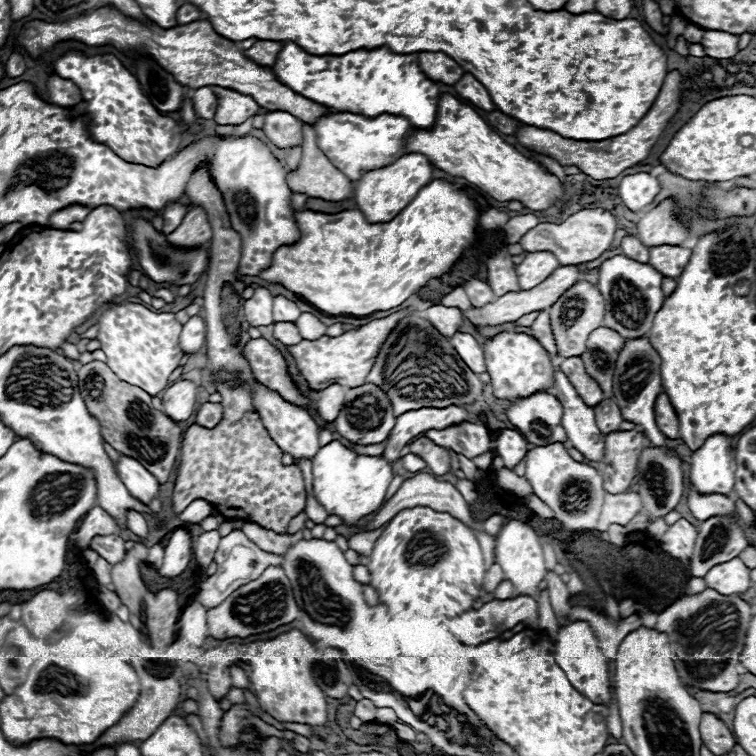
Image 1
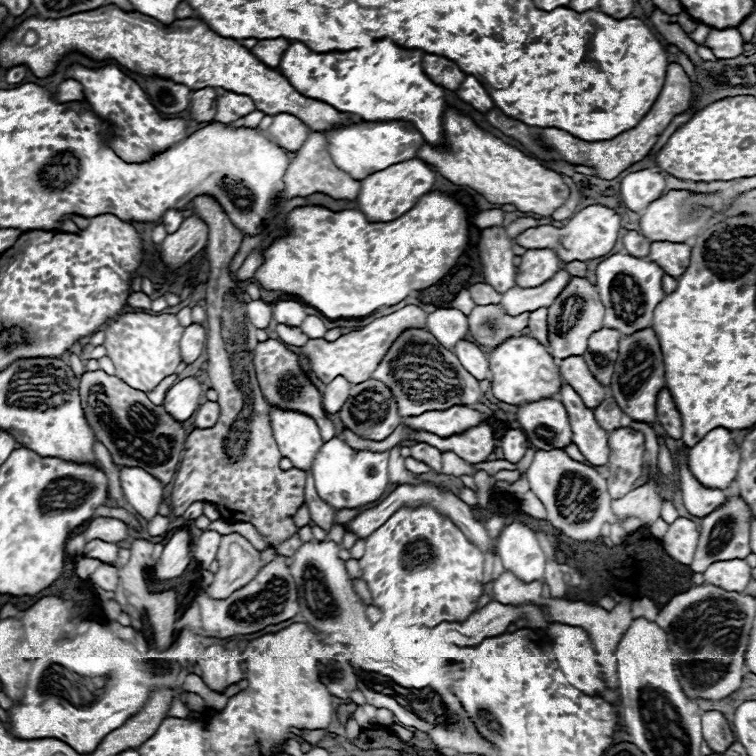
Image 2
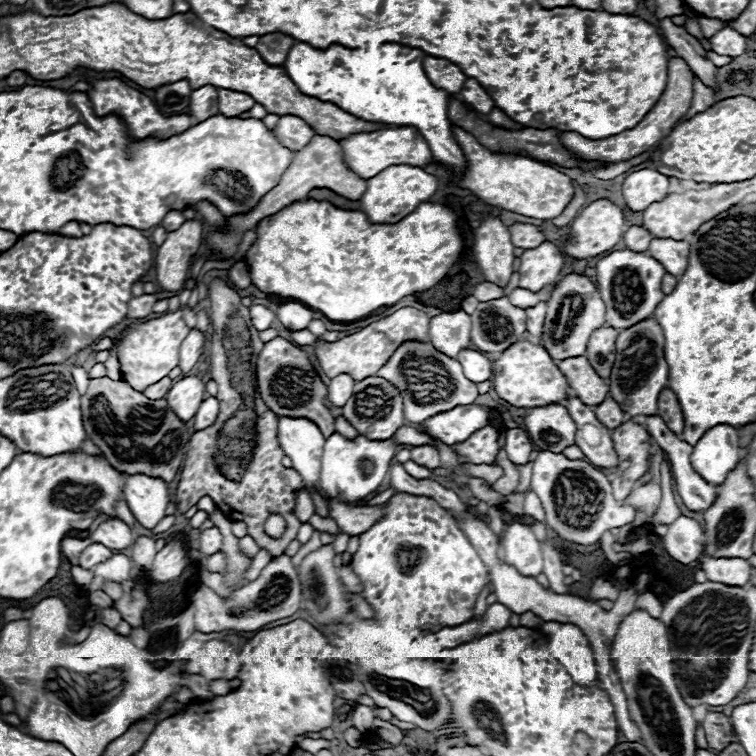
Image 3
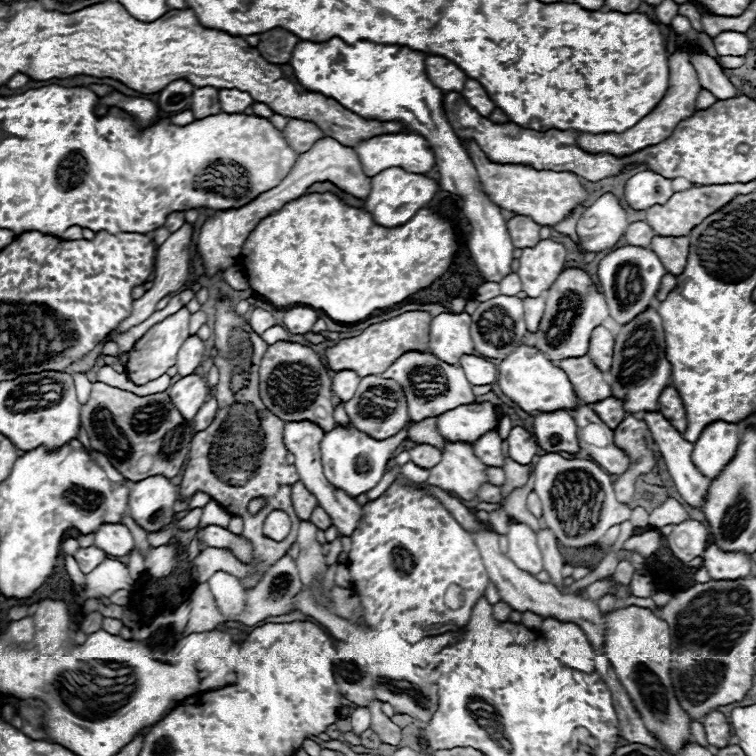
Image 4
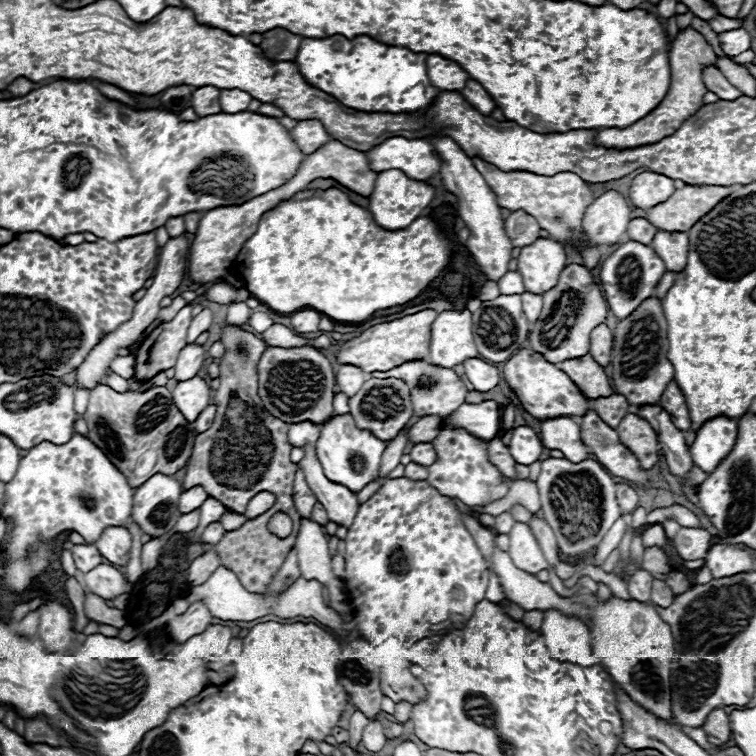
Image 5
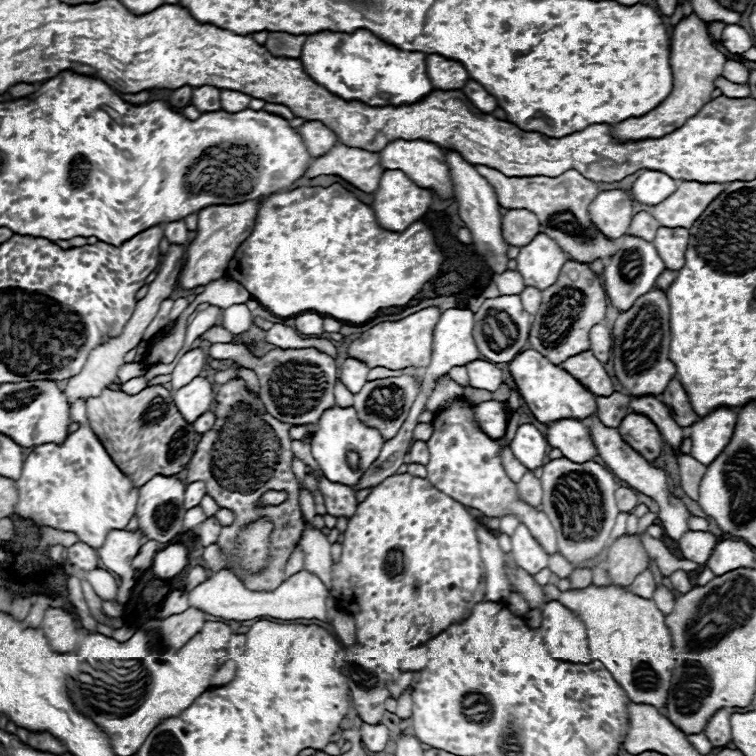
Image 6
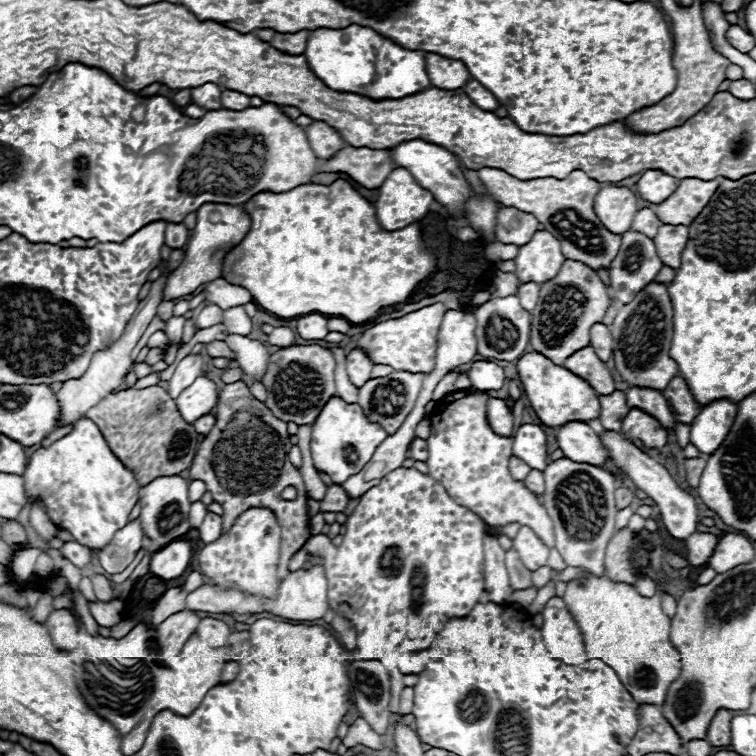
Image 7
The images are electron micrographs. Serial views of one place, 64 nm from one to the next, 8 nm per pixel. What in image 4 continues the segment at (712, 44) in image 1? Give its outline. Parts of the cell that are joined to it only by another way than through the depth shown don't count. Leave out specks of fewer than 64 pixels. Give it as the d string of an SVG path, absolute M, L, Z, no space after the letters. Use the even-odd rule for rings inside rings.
M722 32L714 36L714 46L720 56L742 56L750 50L750 40L744 32Z

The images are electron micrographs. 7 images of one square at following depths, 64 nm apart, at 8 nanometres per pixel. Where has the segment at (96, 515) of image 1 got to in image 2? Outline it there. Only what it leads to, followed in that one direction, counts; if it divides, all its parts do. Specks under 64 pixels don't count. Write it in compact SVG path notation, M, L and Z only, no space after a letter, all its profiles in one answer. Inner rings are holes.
M96 518L90 524L86 524L86 530L82 532L84 540L104 540L112 544L120 544L128 538L128 526L122 520L114 518Z

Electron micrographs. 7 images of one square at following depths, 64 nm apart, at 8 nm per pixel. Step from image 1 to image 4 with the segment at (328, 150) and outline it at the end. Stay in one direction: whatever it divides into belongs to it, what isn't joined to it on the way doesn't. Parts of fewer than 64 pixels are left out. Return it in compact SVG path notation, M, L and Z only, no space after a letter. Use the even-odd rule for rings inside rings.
M384 134L356 146L366 174L374 176L386 166L402 166L412 174L428 174L436 160L430 144L418 134Z

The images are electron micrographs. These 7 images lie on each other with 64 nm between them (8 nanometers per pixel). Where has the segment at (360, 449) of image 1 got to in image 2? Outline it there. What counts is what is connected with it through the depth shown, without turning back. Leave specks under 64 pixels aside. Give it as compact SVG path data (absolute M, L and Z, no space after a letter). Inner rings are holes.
M482 424L482 426L476 426L476 428L470 428L466 430L466 434L456 434L454 438L438 438L436 434L430 434L430 432L416 432L416 430L410 430L408 426L398 426L394 430L394 434L390 434L390 438L382 440L382 442L366 442L364 438L356 436L352 430L348 428L342 428L340 432L340 438L354 446L354 448L370 448L370 450L390 450L394 448L398 442L426 442L442 452L446 450L452 450L454 454L458 454L462 460L470 462L470 464L478 464L478 462L484 462L494 450L496 450L496 438L494 438L494 432L488 424Z

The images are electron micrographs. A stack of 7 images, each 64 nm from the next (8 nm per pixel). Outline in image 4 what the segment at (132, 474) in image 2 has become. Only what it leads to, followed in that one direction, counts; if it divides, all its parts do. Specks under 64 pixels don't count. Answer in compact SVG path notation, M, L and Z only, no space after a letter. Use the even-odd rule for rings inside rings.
M150 476L130 490L130 518L146 532L158 532L172 524L178 488L164 476Z

